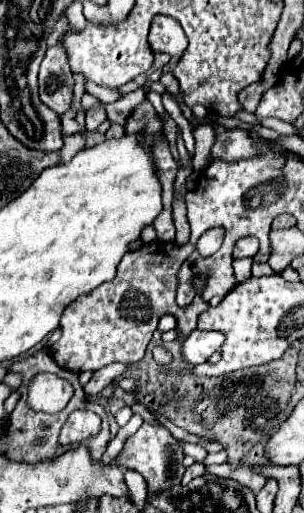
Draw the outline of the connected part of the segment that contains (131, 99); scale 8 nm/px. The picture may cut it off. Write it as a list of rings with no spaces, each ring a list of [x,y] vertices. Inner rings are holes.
[[[141,87],[123,95],[114,103],[103,104],[107,119],[124,127],[132,111],[146,98],[145,90]]]

